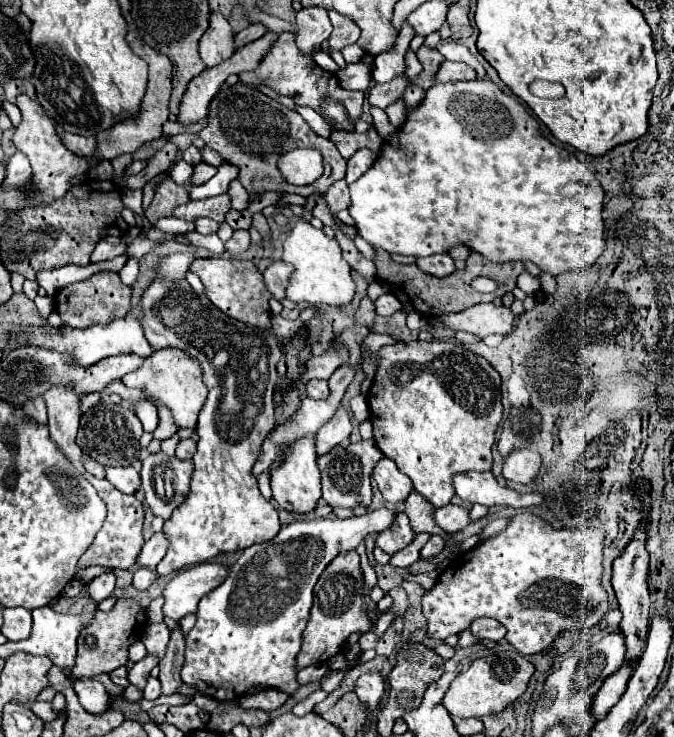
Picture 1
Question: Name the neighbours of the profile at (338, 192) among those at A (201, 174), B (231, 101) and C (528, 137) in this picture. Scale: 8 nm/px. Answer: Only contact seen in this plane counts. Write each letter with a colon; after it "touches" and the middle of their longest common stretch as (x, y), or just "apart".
A: apart
B: touches (326, 192)
C: touches (349, 195)

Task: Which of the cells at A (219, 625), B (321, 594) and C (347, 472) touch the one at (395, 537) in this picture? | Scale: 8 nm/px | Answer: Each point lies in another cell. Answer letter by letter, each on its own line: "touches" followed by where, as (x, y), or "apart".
A: touches (392, 523)
B: apart
C: apart

